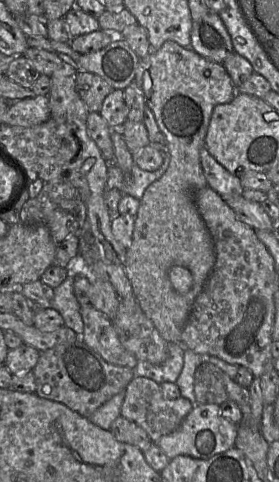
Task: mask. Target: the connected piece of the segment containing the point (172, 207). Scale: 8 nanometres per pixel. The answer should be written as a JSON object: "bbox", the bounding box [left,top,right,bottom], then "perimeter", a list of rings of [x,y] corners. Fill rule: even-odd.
{"bbox":[124,41,237,344],"perimeter":[[[166,41],[157,51],[151,51],[146,57],[140,58],[134,83],[141,89],[146,105],[153,111],[165,136],[170,162],[164,174],[146,188],[140,200],[132,243],[126,249],[124,268],[135,298],[161,337],[167,342],[180,344],[193,303],[205,286],[216,261],[213,239],[193,198],[196,190],[208,186],[200,162],[200,150],[205,146],[205,136],[214,107],[231,102],[237,88],[222,63],[211,61],[190,47],[182,47],[174,41]],[[174,265],[187,268],[192,274],[192,285],[186,293],[177,292],[169,280],[168,272]]]}

